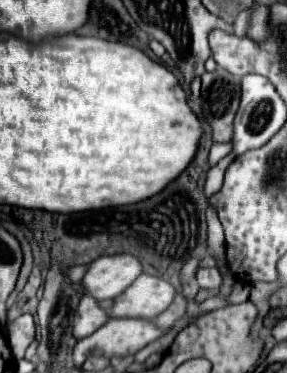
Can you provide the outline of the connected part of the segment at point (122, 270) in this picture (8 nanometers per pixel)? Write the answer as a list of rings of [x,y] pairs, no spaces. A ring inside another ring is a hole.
[[[114,254],[100,256],[94,260],[82,280],[82,286],[88,294],[98,300],[118,298],[134,278],[142,274],[142,262],[132,254]]]

